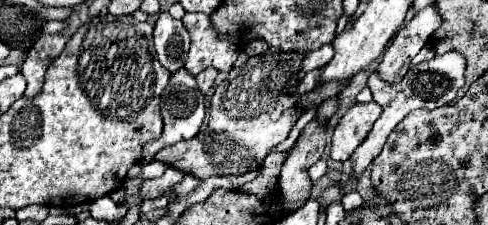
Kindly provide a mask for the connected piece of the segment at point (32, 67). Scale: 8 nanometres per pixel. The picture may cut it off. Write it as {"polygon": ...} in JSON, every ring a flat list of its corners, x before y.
{"polygon":[[62,34,40,36,34,42,34,46,28,50,26,60,22,64,22,74,28,82,28,88,24,92,26,98,34,98,42,90,44,74,46,74,48,66,52,64,52,60,62,52,66,42,68,42,68,36,62,36]]}

